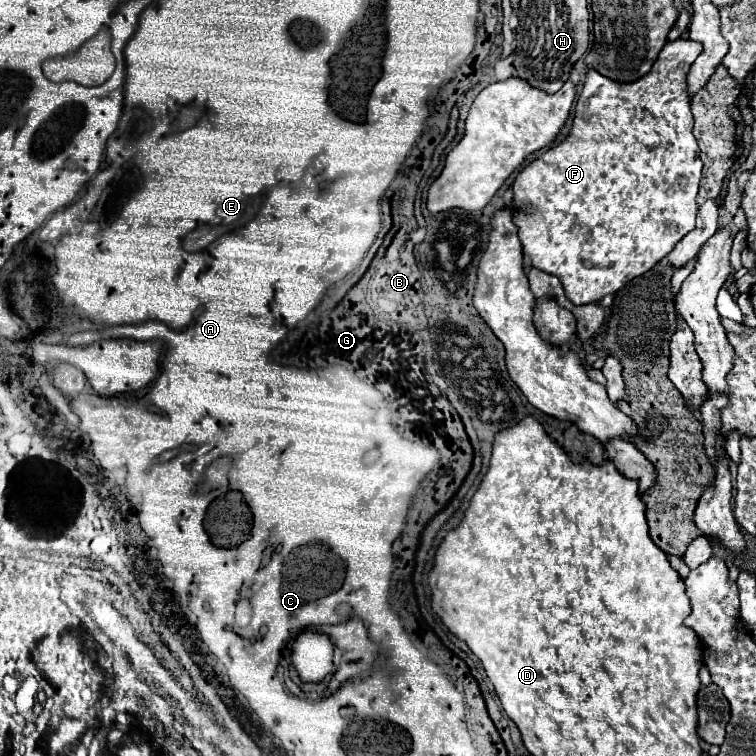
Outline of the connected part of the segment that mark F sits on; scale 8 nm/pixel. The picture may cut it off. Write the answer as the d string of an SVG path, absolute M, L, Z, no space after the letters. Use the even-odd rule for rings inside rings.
M678 38L674 42L668 42L660 50L660 56L656 58L652 70L646 76L642 76L642 80L634 80L634 84L614 84L614 80L606 80L606 76L602 76L594 70L588 70L584 90L580 92L580 96L576 100L576 110L574 110L574 120L572 120L570 134L562 142L558 142L556 146L542 152L538 158L534 158L528 166L524 166L520 170L520 174L516 176L516 180L514 180L514 186L512 186L512 190L514 190L512 218L514 218L514 224L518 226L518 236L520 236L520 242L522 242L522 250L524 250L524 254L530 256L530 262L536 268L560 278L568 300L576 306L578 304L600 302L604 296L618 292L632 278L648 272L696 224L696 212L698 212L696 196L698 196L698 184L700 184L700 178L702 178L702 160L700 160L698 142L692 134L692 114L690 114L690 94L688 94L686 74L688 74L690 64L698 58L700 52L702 52L702 44L698 44L690 38Z

